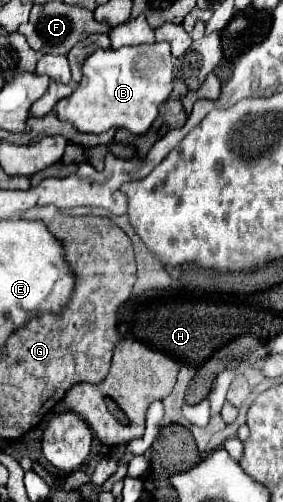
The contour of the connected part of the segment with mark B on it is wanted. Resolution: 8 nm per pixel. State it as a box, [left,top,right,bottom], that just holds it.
[54,42,172,134]

